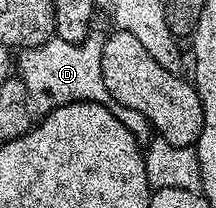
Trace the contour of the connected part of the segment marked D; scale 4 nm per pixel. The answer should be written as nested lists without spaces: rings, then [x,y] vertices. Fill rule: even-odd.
[[[98,34],[88,35],[84,43],[70,43],[53,38],[39,47],[28,47],[17,59],[17,77],[25,85],[29,102],[36,112],[46,113],[66,103],[112,102],[101,75],[104,40]]]

